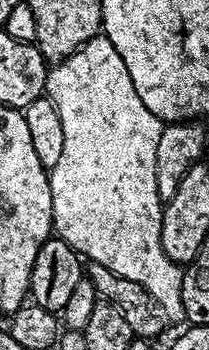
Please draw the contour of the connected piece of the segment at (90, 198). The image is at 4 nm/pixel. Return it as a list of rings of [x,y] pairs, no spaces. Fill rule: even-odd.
[[[100,33],[68,59],[62,59],[47,72],[46,98],[61,117],[65,132],[65,146],[57,165],[50,168],[51,196],[53,197],[53,231],[65,240],[84,260],[105,265],[113,273],[129,281],[137,281],[155,302],[164,320],[183,319],[181,281],[184,268],[165,257],[161,249],[161,221],[164,200],[157,193],[157,141],[161,141],[163,120],[157,118],[133,89],[133,77],[121,61],[121,53],[113,49],[107,36]]]

